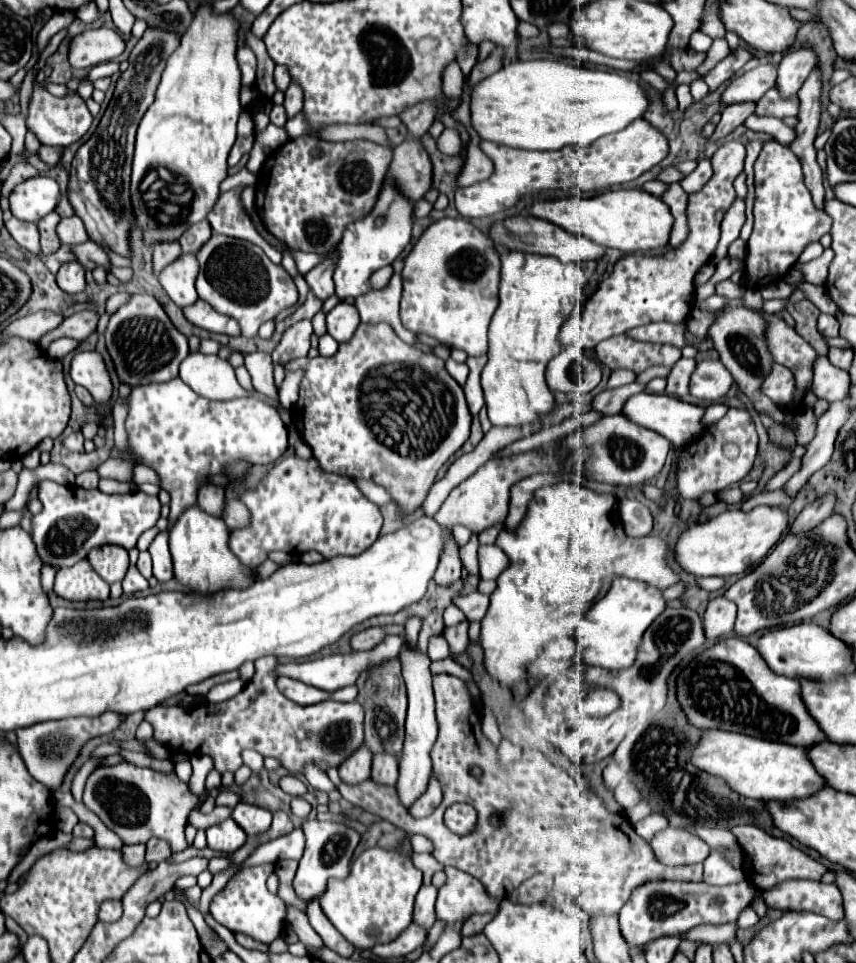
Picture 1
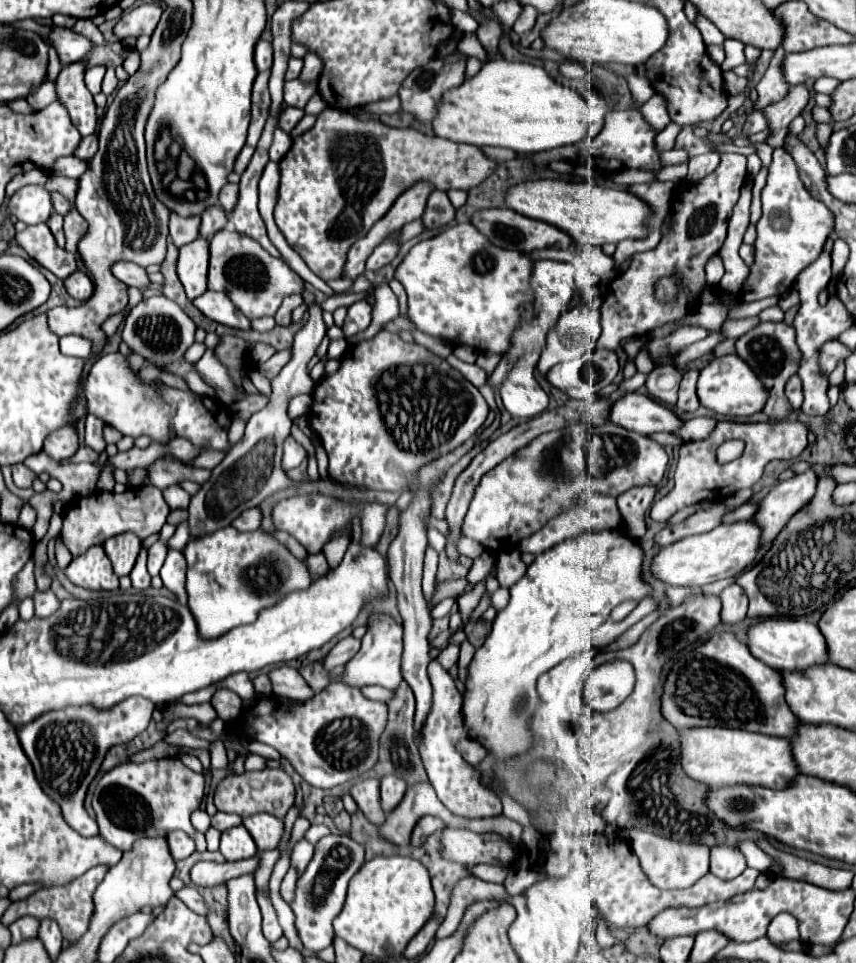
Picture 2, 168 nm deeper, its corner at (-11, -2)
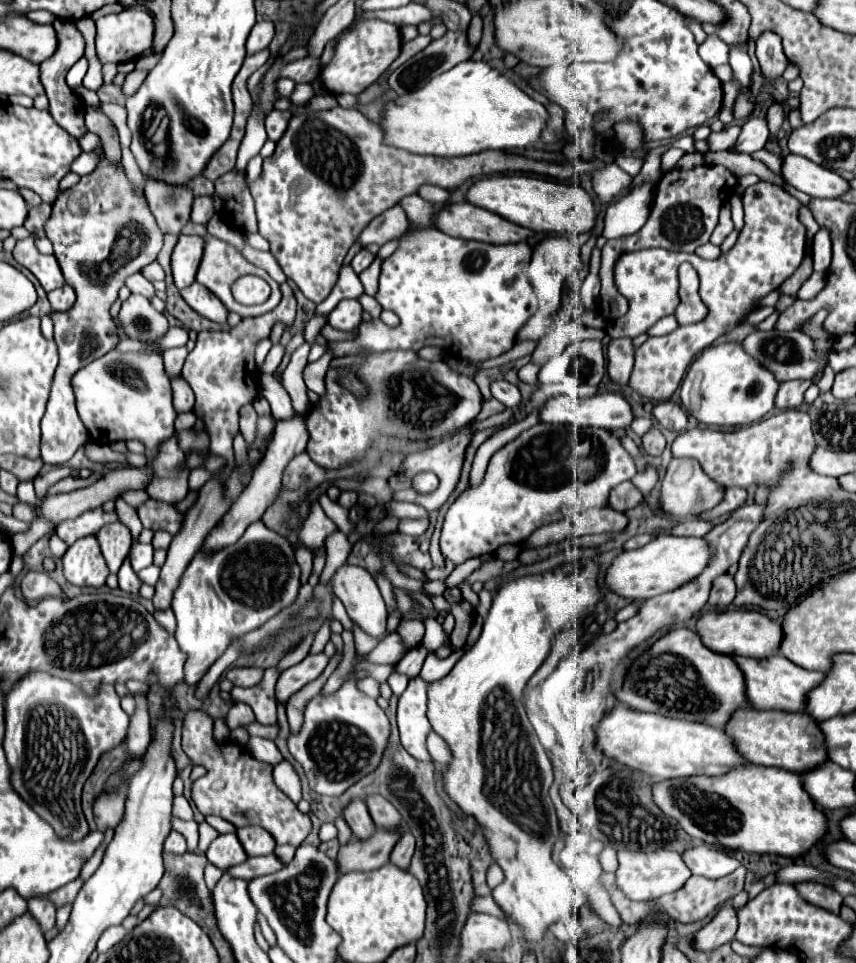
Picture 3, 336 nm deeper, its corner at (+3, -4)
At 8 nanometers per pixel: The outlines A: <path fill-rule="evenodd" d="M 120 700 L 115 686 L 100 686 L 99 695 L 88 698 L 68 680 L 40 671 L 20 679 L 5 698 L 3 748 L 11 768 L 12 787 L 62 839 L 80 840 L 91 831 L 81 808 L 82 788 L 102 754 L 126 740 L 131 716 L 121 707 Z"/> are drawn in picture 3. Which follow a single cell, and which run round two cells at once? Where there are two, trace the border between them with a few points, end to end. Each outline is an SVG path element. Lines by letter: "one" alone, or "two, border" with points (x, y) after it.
A: one

